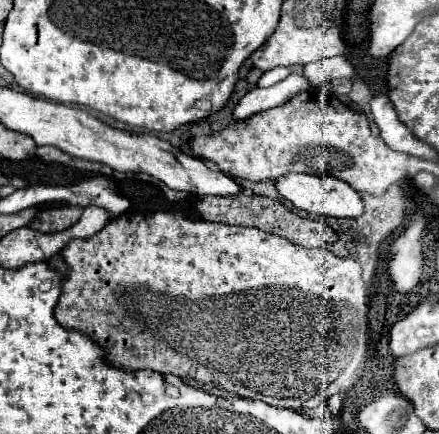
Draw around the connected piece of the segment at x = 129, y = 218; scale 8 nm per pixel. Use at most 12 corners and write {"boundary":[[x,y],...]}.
{"boundary":[[124,213],[54,307],[122,371],[302,413],[352,387],[350,259]]}

